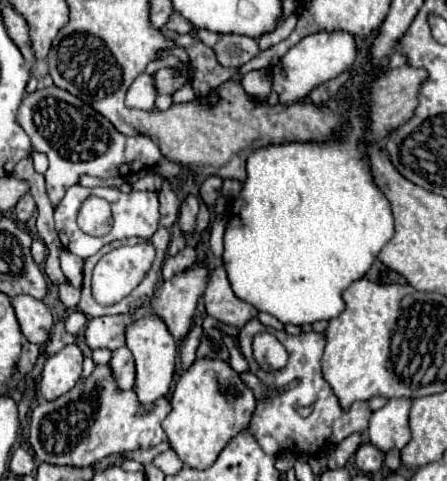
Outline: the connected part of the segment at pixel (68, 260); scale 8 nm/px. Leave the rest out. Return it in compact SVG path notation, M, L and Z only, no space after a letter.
M64 249L62 255L60 255L60 263L62 263L62 271L64 271L68 283L80 289L82 287L82 267L84 267L84 259L82 257L76 257L74 253L68 253Z

